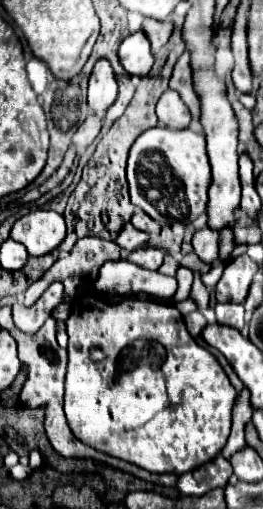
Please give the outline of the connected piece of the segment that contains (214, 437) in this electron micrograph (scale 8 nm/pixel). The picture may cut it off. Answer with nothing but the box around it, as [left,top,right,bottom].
[64,297,236,475]

